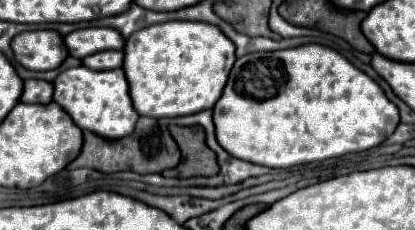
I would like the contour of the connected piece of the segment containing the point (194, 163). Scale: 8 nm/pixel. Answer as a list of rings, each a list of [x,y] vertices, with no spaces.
[[[169,127],[171,137],[181,149],[181,163],[177,167],[179,177],[197,177],[197,175],[217,175],[217,155],[205,143],[203,127]]]

